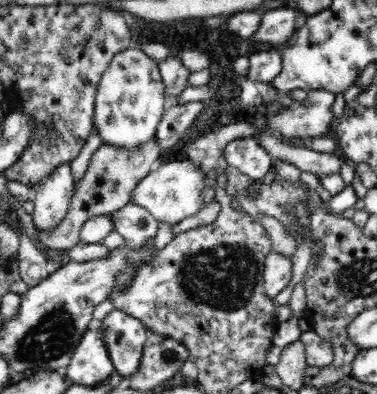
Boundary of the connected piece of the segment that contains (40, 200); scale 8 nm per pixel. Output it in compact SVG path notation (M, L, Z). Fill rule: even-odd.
M70 164L58 165L56 169L43 181L43 185L35 190L32 195L31 204L34 209L31 213L34 227L41 233L52 233L64 219L69 210L69 203L74 188L74 178L72 178Z

